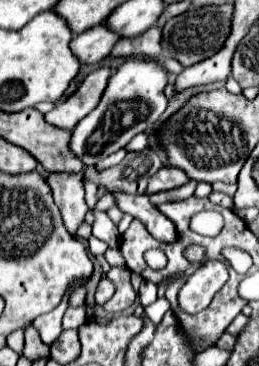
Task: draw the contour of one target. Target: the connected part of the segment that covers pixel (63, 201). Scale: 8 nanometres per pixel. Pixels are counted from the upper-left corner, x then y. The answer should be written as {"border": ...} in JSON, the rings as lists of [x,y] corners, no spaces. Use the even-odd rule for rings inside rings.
{"border":[[[83,170],[75,174],[49,174],[47,184],[53,192],[53,200],[61,210],[63,222],[71,234],[77,232],[77,226],[85,220],[85,212],[89,206],[85,204],[83,190]]]}

